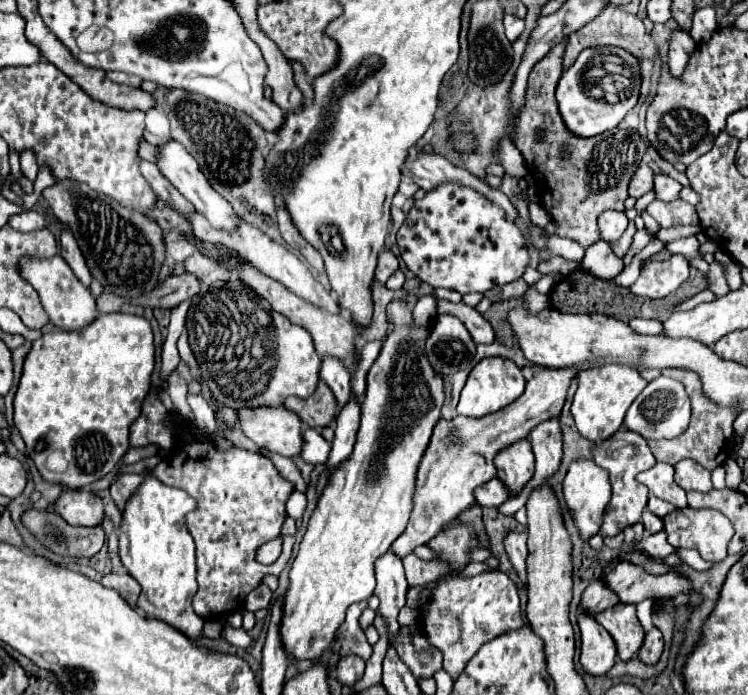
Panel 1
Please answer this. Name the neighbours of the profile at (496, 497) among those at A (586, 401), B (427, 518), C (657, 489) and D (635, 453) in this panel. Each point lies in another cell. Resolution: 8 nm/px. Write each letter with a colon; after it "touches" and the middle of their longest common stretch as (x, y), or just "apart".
A: apart
B: touches (479, 486)
C: apart
D: apart

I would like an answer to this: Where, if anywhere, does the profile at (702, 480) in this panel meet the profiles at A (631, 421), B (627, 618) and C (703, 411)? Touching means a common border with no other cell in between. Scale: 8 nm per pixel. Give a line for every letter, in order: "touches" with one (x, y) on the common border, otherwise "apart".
A: apart
B: apart
C: touches (695, 462)

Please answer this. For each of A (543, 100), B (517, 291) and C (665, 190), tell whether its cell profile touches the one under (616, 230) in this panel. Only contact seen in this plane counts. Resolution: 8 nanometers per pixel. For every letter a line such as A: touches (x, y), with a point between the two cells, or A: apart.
A: touches (600, 214)
B: apart
C: apart

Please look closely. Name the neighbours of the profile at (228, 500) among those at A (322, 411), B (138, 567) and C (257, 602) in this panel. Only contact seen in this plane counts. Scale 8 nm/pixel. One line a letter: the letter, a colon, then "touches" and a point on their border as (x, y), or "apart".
A: apart
B: touches (189, 532)
C: touches (249, 593)

